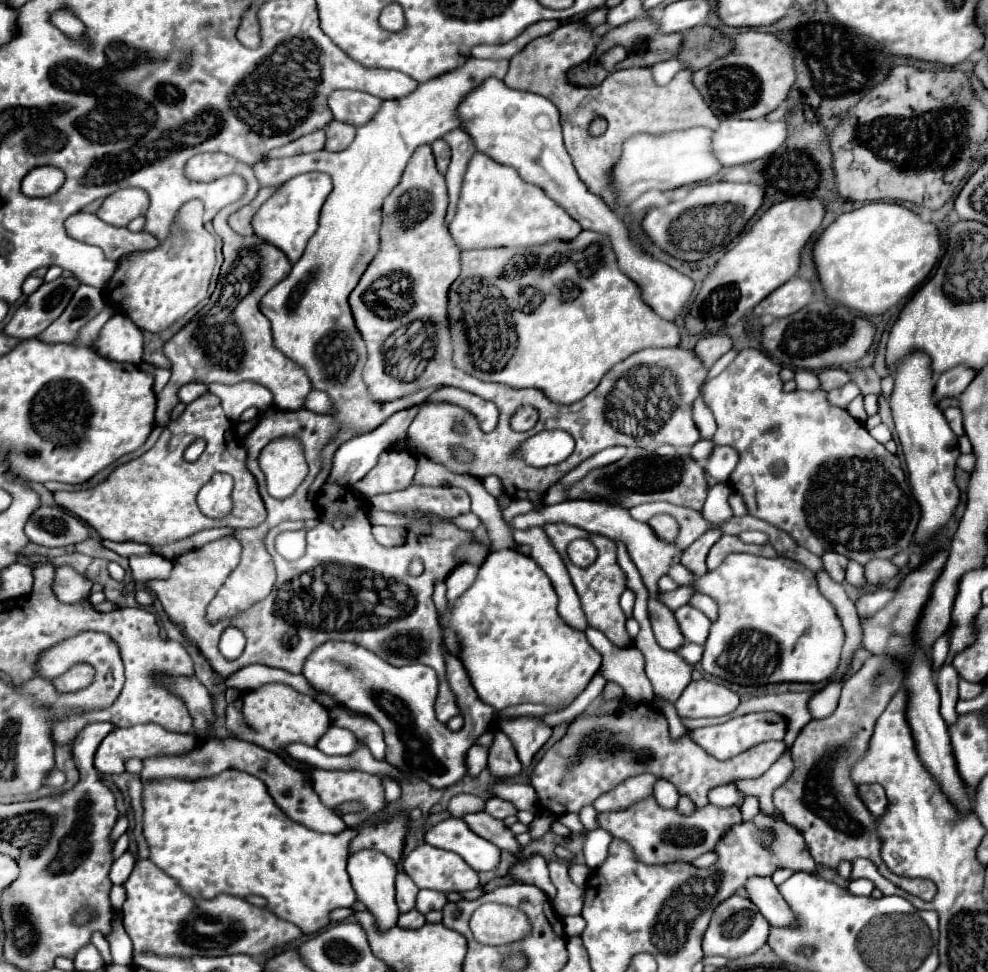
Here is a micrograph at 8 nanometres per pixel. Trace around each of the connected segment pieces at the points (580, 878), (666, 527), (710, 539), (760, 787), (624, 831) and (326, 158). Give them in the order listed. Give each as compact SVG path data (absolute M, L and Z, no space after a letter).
M571 863L571 865L569 865L569 875L571 875L571 879L573 879L577 885L585 885L587 879L589 879L589 867L587 867L587 865Z
M655 515L647 521L647 525L653 529L653 533L661 539L661 541L667 541L667 543L675 543L677 541L677 535L679 535L679 525L677 525L677 519L671 517L671 515Z
M713 529L713 533L705 533L705 537L697 539L691 547L687 547L681 555L681 565L691 571L693 575L705 575L707 573L707 567L705 567L705 559L707 559L707 553L709 549L719 541L721 533L717 533L717 529Z
M791 767L787 771L783 771L781 775L773 773L773 771L767 771L757 781L737 781L737 787L743 795L753 795L753 797L759 799L759 811L763 815L777 817L779 814L777 809L773 807L773 791L777 787L785 785L789 777L791 777Z
M649 797L645 801L639 801L633 809L627 809L623 813L601 813L599 825L607 829L613 837L629 841L633 845L633 851L637 853L637 859L659 865L659 863L671 863L671 861L693 861L699 855L707 851L715 851L715 845L725 835L727 829L741 823L741 811L737 805L733 807L715 807L707 805L705 809L695 809L693 815L685 817L679 815L675 809L661 809L655 803L655 797Z
M555 19L539 21L505 45L479 45L471 51L473 57L469 57L461 65L461 69L453 69L425 83L419 83L417 89L411 91L407 97L383 101L379 111L365 125L357 127L355 141L341 153L315 151L285 159L263 159L253 165L255 177L263 187L283 185L293 175L307 171L327 173L333 181L333 191L329 193L327 203L323 203L321 209L319 227L309 239L301 259L293 265L291 273L281 283L277 283L259 303L261 313L271 321L273 339L281 339L281 351L307 371L315 389L327 391L335 405L341 407L335 413L335 417L341 419L339 423L343 425L341 433L337 441L333 441L333 445L325 447L323 469L309 491L321 491L325 475L329 475L333 453L343 441L355 437L357 433L373 431L393 413L419 405L433 391L441 389L427 387L395 401L377 403L371 399L367 385L361 377L367 361L367 349L349 307L349 293L355 289L361 275L379 251L381 205L385 197L399 183L409 157L419 145L433 143L445 133L461 127L457 107L475 87L479 87L489 77L503 79L509 69L509 59L515 53L519 53L535 37L555 31L559 25L561 23Z

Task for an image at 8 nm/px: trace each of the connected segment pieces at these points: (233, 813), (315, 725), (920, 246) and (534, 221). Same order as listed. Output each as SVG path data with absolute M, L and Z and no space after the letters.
M227 769L225 773L219 773L217 777L205 779L205 781L151 781L151 783L143 783L143 835L149 843L151 849L151 861L163 869L167 875L171 875L173 879L179 881L181 889L185 889L185 893L189 893L191 897L205 897L211 899L217 893L229 893L229 895L237 895L237 897L247 897L247 895L261 895L269 901L269 911L277 913L281 919L295 923L303 933L315 933L323 927L329 925L331 921L331 911L339 909L339 907L353 907L353 903L357 901L357 895L351 887L349 875L345 871L347 867L347 857L349 857L349 843L353 841L353 837L357 835L357 831L353 829L345 829L337 835L325 835L325 833L317 833L311 829L305 829L303 825L297 825L295 821L289 821L289 817L285 817L285 813L275 805L275 801L269 797L265 785L261 785L261 781L257 781L257 777L249 777L241 771L231 771Z
M269 683L263 685L261 689L249 691L237 703L231 703L227 707L229 731L239 735L243 741L255 743L263 749L277 753L283 753L289 741L301 741L305 745L317 743L317 737L321 737L321 733L325 733L325 729L329 729L330 724L327 709L321 703L281 683Z
M869 203L861 209L839 215L837 221L821 233L815 245L815 265L823 289L833 301L871 317L889 311L891 307L899 305L905 297L909 297L929 277L933 265L939 259L939 253L941 235L937 225L923 221L917 213L897 203Z
M475 153L467 167L457 215L449 223L449 231L461 249L487 249L543 245L553 239L571 241L581 231L581 225L549 199L541 187L523 181L513 167L501 165L485 153Z

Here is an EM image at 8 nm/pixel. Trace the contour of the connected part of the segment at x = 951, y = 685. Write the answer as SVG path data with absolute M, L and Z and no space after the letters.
M945 663L941 667L941 671L935 677L937 681L937 689L941 693L941 715L945 719L947 725L951 725L957 719L957 711L955 711L955 703L959 699L957 695L957 683L959 683L959 673L951 663Z

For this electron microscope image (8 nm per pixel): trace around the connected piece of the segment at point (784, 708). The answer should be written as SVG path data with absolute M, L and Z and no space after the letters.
M781 693L781 695L761 695L753 697L753 703L743 701L733 715L745 715L745 713L757 713L757 711L773 711L787 719L787 735L785 745L793 745L797 731L811 719L809 711L805 709L805 701L811 697L811 693Z

